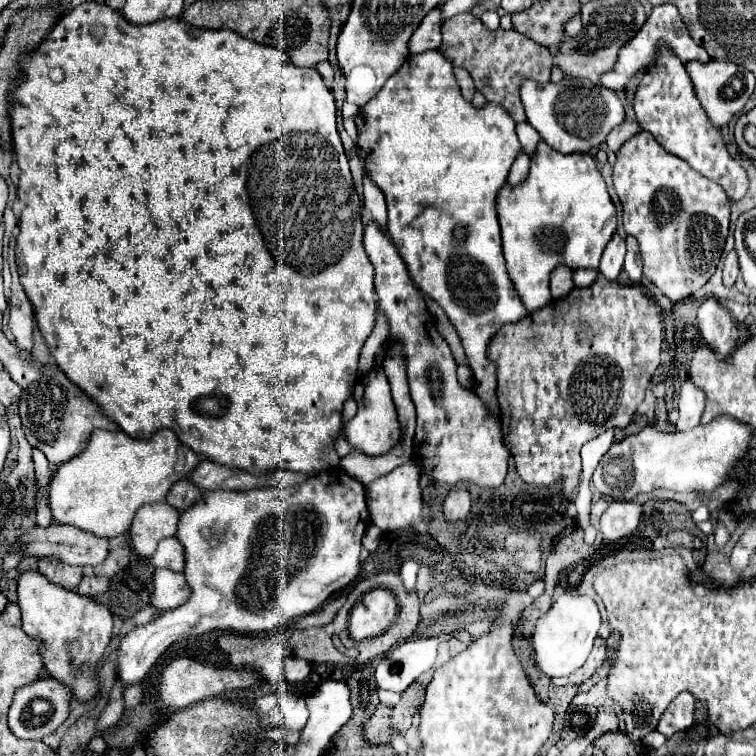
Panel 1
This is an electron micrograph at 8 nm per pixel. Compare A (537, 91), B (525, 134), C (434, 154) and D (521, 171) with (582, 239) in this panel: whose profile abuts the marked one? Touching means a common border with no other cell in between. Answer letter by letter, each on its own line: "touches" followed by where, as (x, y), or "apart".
A: touches (559, 151)
B: touches (536, 149)
C: touches (502, 251)
D: touches (524, 180)

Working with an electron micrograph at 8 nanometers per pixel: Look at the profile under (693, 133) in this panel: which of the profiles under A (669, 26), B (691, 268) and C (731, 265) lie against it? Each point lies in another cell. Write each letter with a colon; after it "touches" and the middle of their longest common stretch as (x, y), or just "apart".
A: touches (658, 55)
B: touches (687, 163)
C: apart

